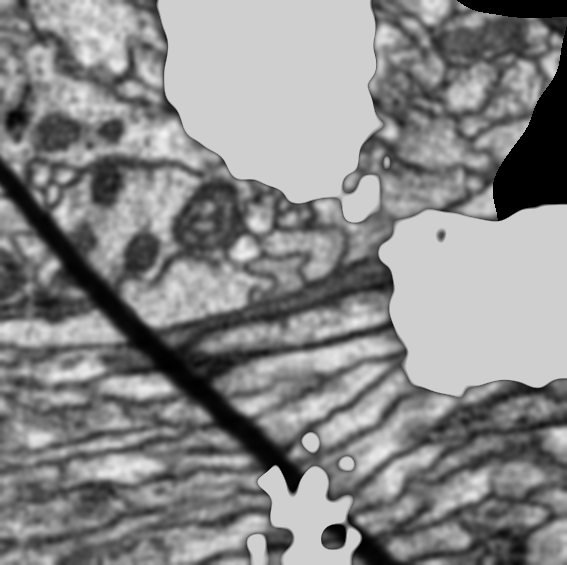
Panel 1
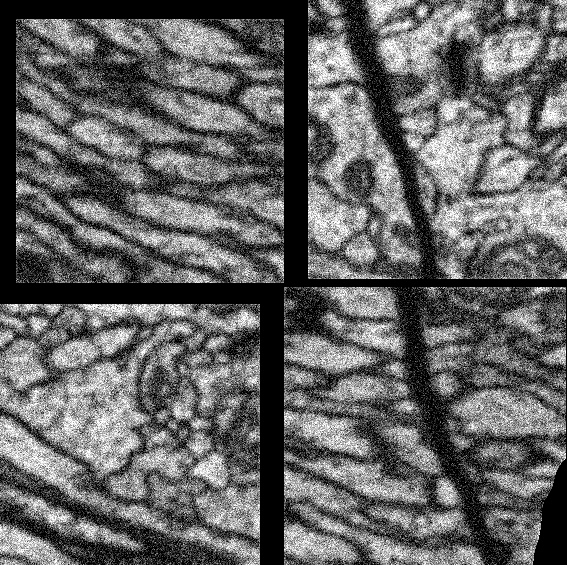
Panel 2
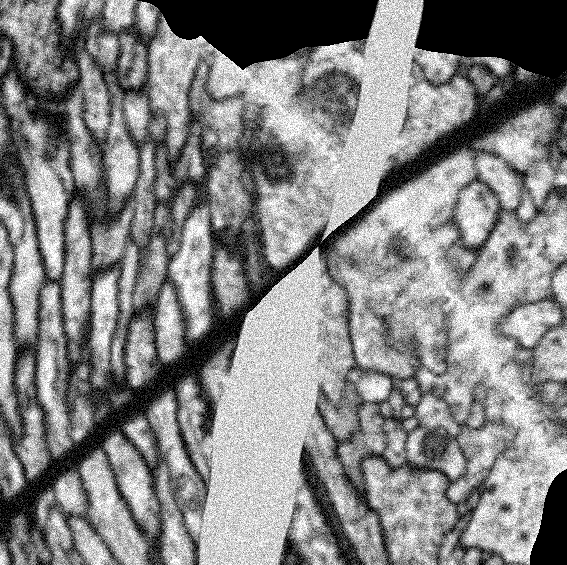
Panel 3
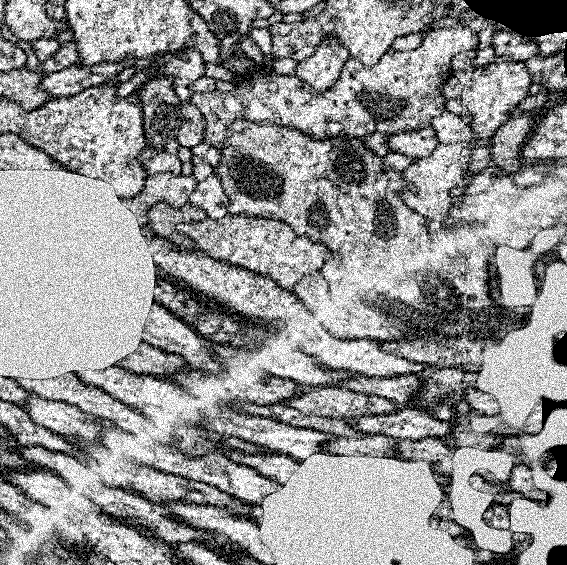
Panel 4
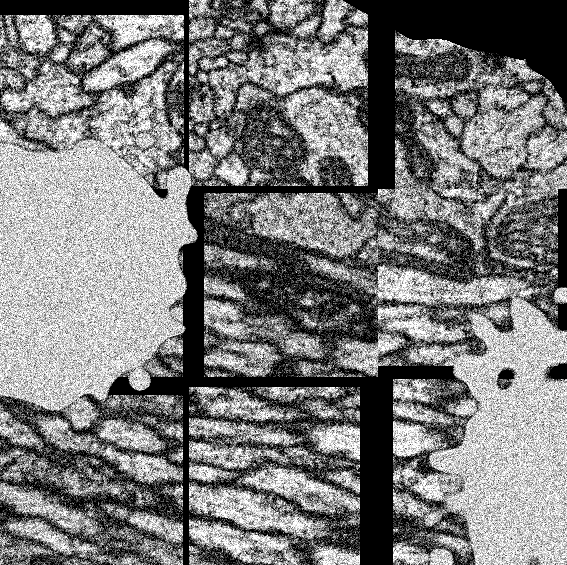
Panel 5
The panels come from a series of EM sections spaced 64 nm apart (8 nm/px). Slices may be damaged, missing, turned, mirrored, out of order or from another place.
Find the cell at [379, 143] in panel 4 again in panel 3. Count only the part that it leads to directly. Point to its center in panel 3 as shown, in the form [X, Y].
[462, 257]

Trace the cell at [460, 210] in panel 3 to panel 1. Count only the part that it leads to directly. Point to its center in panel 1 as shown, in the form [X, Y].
[39, 174]

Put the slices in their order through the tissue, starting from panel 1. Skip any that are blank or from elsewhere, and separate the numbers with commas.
1, 5, 2, 4, 3

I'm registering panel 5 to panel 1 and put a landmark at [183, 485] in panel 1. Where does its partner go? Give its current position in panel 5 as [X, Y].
[317, 464]

